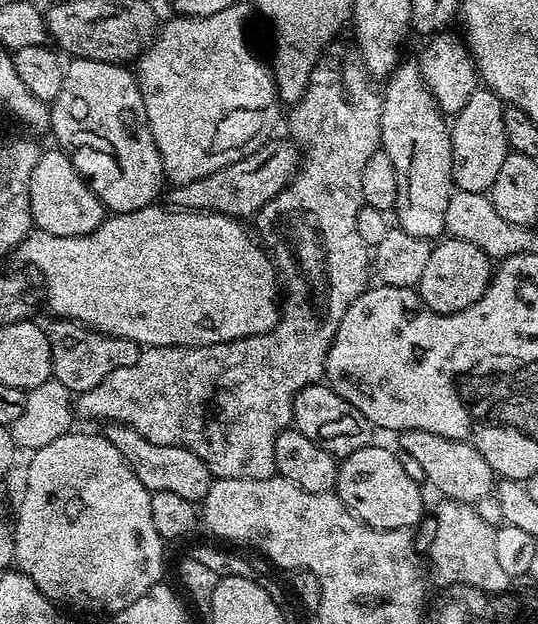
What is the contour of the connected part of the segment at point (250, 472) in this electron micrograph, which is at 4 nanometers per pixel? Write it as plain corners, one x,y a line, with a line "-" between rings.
334,57
327,65
322,65
323,63
315,64
314,70
310,73
310,82
306,85
306,90
302,92
302,98
293,102
291,109
294,110
290,113
290,121
294,124
293,144
300,147
301,152
304,154
300,161
300,168
286,188
281,189
256,214
259,231
264,236
270,237
272,244
280,244
283,237
288,244
294,245
294,249
289,249
286,245
278,245
274,249
275,254
273,253
276,258
277,268
284,274
284,308
281,310
274,328
269,333
257,333
254,337
240,337
234,341
217,341
215,345
152,345
143,348
136,363
132,363
131,366
116,367
98,386
77,394
76,413
79,418
91,417
94,421
102,421
101,423
126,425
128,428
137,431
139,438
143,442
151,445
184,447
188,451
192,451
192,455
200,455
200,459
204,459
204,463
208,463
208,471
213,473
215,478
231,477
232,479
259,481
277,474
276,441
285,429
291,428
294,420
294,400
296,395
305,385
319,384
325,378
326,356
330,350
330,344
334,341
336,331
340,327
348,307
361,293
366,292
372,281
372,249
371,246
364,243
364,239
360,239
360,231
356,231
356,215
364,204
362,188
360,187
360,179
364,179
364,163
368,163
368,159
379,149
382,143
382,99
379,90
376,91
372,86
366,85
366,81
368,82
367,74
359,68
355,58
351,57
346,57
343,61
338,57

